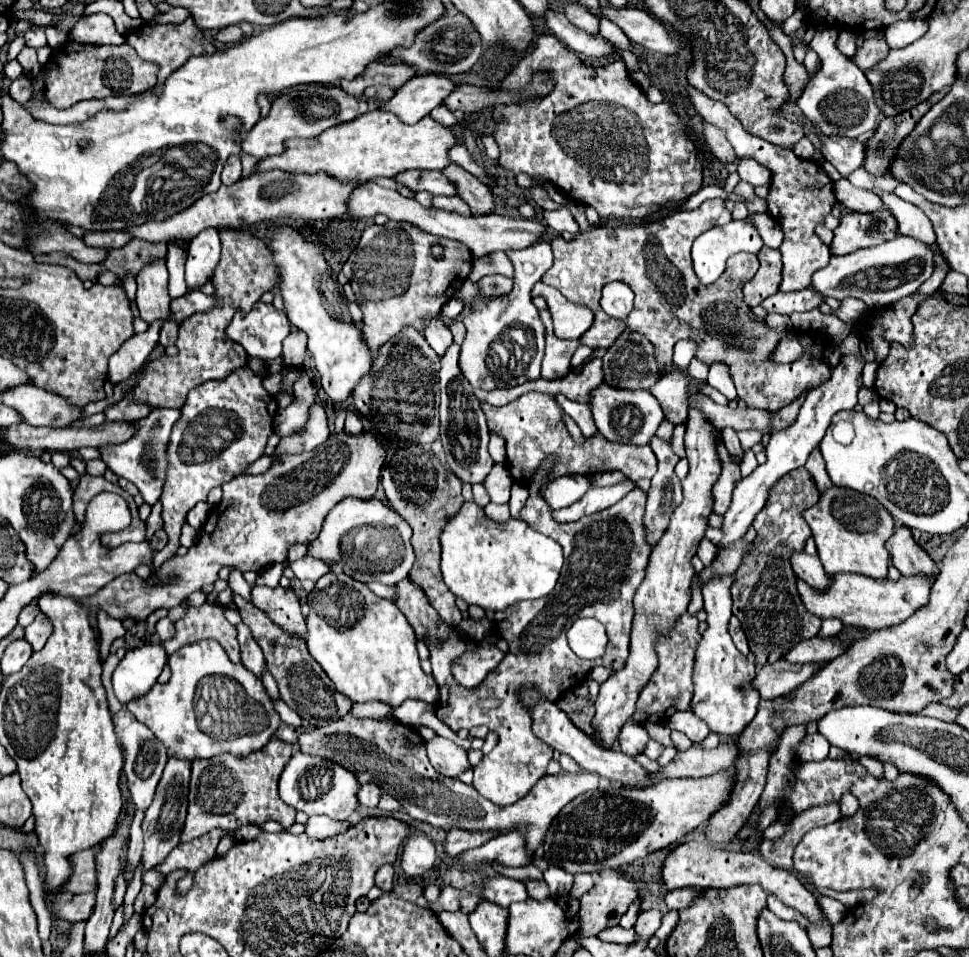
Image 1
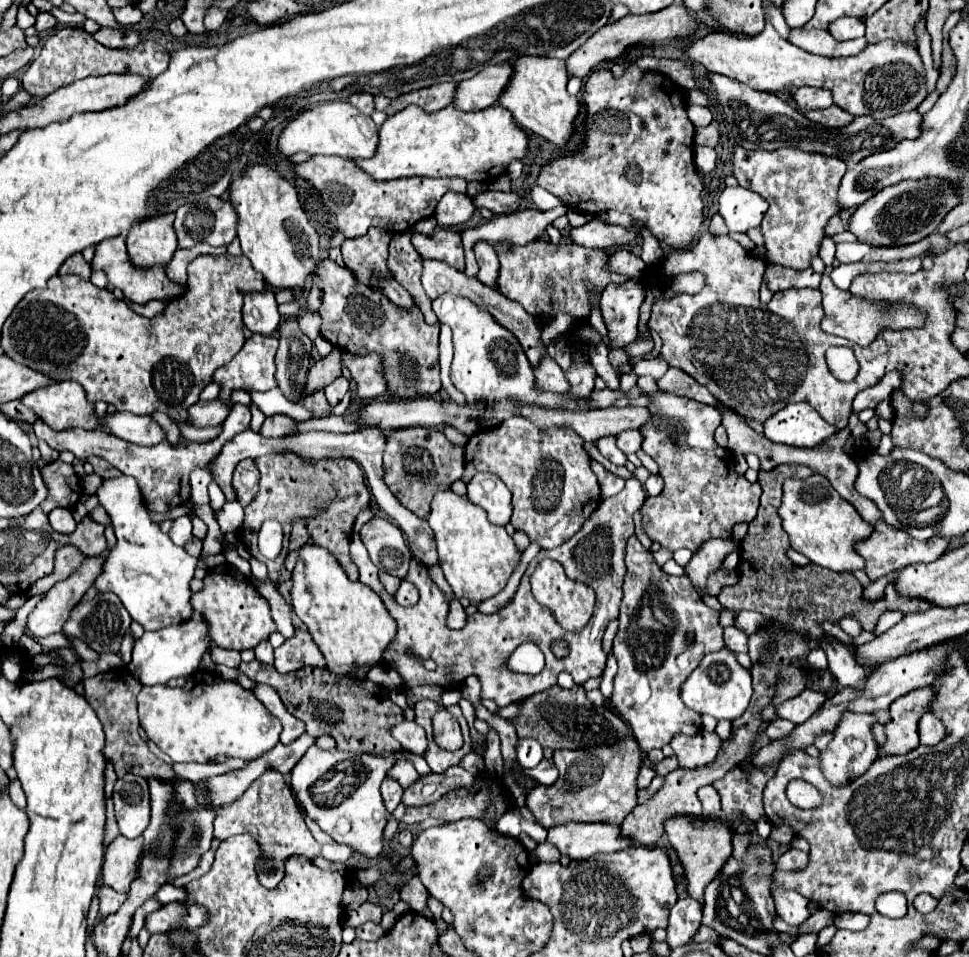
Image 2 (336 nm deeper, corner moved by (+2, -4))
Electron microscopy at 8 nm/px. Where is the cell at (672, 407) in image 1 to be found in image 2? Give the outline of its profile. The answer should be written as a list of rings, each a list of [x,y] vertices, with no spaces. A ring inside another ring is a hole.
[[[636,429],[632,431],[624,431],[616,437],[616,447],[624,453],[624,455],[630,455],[630,453],[636,453],[640,449],[640,433]]]

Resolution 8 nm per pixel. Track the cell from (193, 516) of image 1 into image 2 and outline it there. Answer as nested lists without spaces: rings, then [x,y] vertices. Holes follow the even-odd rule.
[[[176,517],[176,519],[172,519],[172,527],[168,531],[168,537],[172,539],[174,545],[186,545],[194,537],[192,535],[190,517]]]

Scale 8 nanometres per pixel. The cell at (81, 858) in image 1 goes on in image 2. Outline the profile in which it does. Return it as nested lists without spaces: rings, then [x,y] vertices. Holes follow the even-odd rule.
[[[118,835],[106,851],[106,861],[102,867],[102,879],[118,893],[128,893],[130,883],[138,877],[140,857],[144,849],[144,837],[126,839]]]

